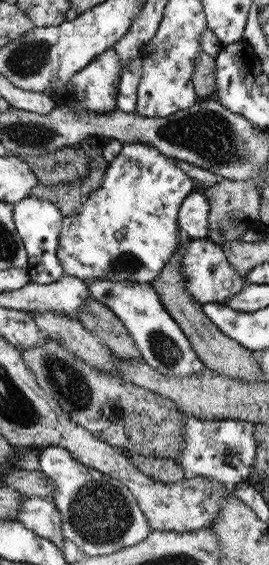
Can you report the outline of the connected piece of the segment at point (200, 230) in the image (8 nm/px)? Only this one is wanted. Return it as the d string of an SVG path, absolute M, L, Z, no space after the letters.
M194 190L179 208L178 225L191 239L209 237L208 201L203 191Z

